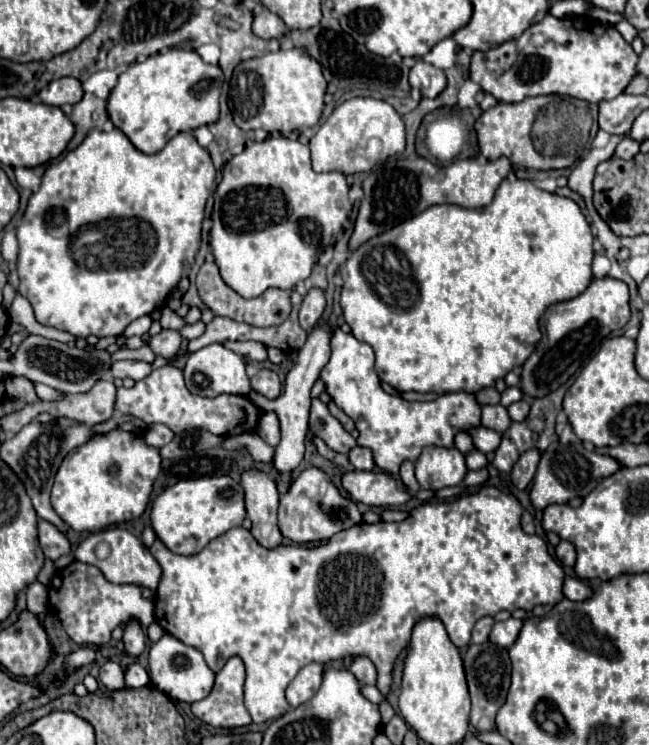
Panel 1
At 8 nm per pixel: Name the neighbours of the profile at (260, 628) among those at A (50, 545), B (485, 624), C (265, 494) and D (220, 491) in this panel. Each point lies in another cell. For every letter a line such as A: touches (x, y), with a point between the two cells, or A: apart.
A: apart
B: touches (475, 623)
C: touches (260, 544)
D: touches (201, 549)

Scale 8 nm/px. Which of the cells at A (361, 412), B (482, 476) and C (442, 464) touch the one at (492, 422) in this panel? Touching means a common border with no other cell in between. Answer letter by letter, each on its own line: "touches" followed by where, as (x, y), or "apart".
A: touches (480, 415)
B: apart
C: apart

